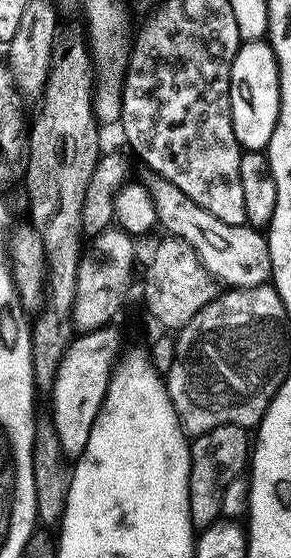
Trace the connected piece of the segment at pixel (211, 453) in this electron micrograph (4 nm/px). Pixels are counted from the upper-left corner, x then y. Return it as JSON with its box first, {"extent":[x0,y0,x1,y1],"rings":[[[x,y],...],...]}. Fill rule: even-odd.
{"extent":[188,423,250,532],"rings":[[[238,423],[230,425],[218,425],[206,433],[196,435],[191,440],[192,464],[190,465],[190,477],[188,478],[188,508],[190,509],[190,521],[197,532],[205,531],[212,523],[221,518],[223,509],[223,495],[227,486],[235,478],[243,476],[250,463],[250,435],[245,428]]]}

